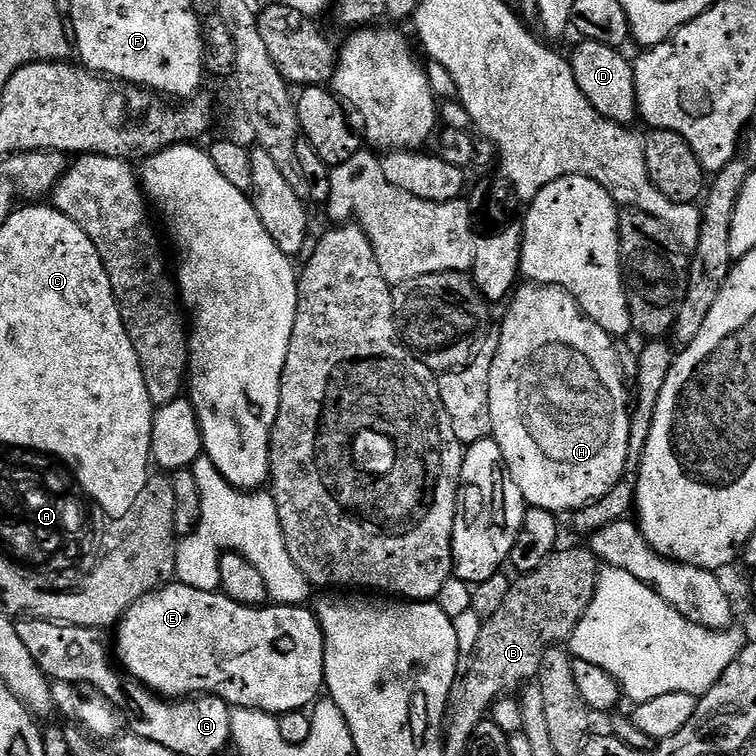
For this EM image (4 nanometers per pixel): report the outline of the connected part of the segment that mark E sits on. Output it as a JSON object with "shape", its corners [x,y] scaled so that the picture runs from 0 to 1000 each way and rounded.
{"shape":[[[229,770],[206,778],[198,786],[183,791],[177,802],[164,811],[156,829],[152,832],[151,862],[161,880],[163,888],[175,898],[205,915],[206,919],[218,923],[253,923],[255,921],[287,921],[294,923],[307,937],[335,937],[339,942],[392,942],[396,937],[411,938],[425,925],[429,909],[429,840],[423,819],[417,808],[407,802],[389,799],[365,799],[347,804],[332,804],[310,796],[291,780],[274,783],[272,780],[257,780],[257,775],[246,775],[237,770]]]}

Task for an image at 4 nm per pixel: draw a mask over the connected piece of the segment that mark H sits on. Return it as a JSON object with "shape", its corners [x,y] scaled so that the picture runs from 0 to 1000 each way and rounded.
{"shape":[[[693,373],[679,385],[671,398],[672,414],[661,429],[661,451],[655,451],[656,467],[648,484],[648,553],[651,554],[649,581],[659,585],[672,618],[675,632],[680,632],[680,643],[690,648],[690,659],[698,672],[716,672],[737,680],[755,680],[766,672],[780,669],[791,659],[807,653],[812,643],[825,631],[828,606],[833,595],[833,519],[825,507],[825,496],[820,488],[820,467],[816,451],[791,426],[786,426],[765,405],[761,394],[749,384],[730,381],[725,376]]]}

